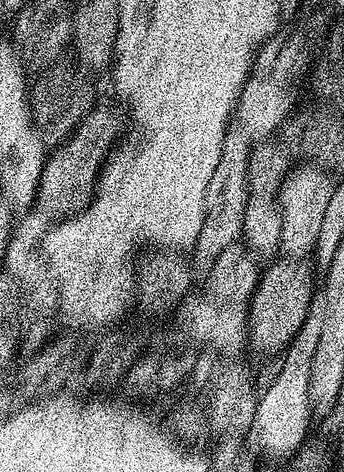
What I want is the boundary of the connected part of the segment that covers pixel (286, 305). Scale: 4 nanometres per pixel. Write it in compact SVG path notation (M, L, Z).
M284 255L270 260L266 265L269 266L261 269L261 278L257 280L253 297L247 303L247 345L250 350L253 348L255 352L269 357L272 353L284 354L307 319L315 290L315 265L308 256Z

